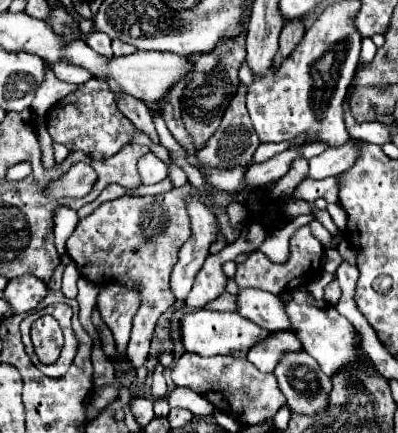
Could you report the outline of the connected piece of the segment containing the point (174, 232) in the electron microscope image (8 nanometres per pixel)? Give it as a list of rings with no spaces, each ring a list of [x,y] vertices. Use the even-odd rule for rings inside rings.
[[[187,183],[179,189],[173,187],[171,191],[167,191],[163,195],[155,195],[155,197],[147,197],[147,199],[145,197],[127,197],[127,195],[123,195],[115,201],[99,205],[91,215],[83,217],[79,221],[77,229],[73,231],[73,235],[67,239],[67,253],[79,265],[79,269],[85,269],[87,265],[95,265],[97,273],[107,275],[107,277],[97,277],[101,283],[107,283],[107,281],[115,279],[115,281],[119,281],[127,287],[131,287],[131,285],[141,287],[141,307],[135,315],[131,339],[129,339],[127,353],[125,353],[131,369],[137,369],[137,367],[145,365],[145,361],[149,357],[149,343],[151,343],[151,337],[153,337],[155,323],[157,323],[159,315],[175,303],[175,297],[169,291],[169,275],[173,271],[173,265],[177,263],[177,253],[179,253],[181,245],[191,237],[191,219],[189,219],[189,213],[187,213],[187,199],[191,195],[197,197],[201,203],[205,203],[209,207],[211,213],[215,213],[217,209],[227,209],[229,203],[239,201],[237,193],[227,193],[227,191],[221,191],[213,185],[207,185],[207,187],[209,187],[209,191],[195,189],[191,183]]]

